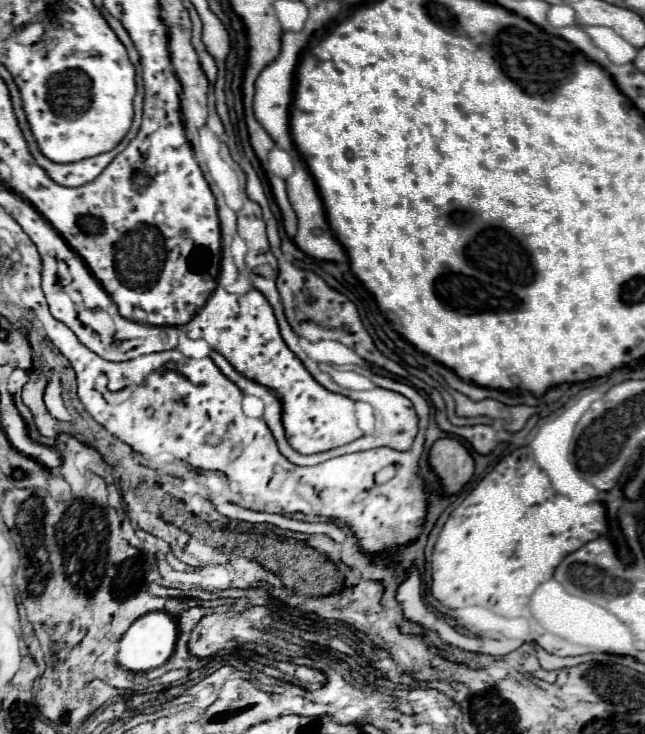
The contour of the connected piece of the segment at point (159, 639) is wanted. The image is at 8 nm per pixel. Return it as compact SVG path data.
M148 612L146 616L140 616L122 636L118 648L118 664L130 672L148 672L152 668L158 668L172 656L176 638L178 638L178 626L170 614Z

